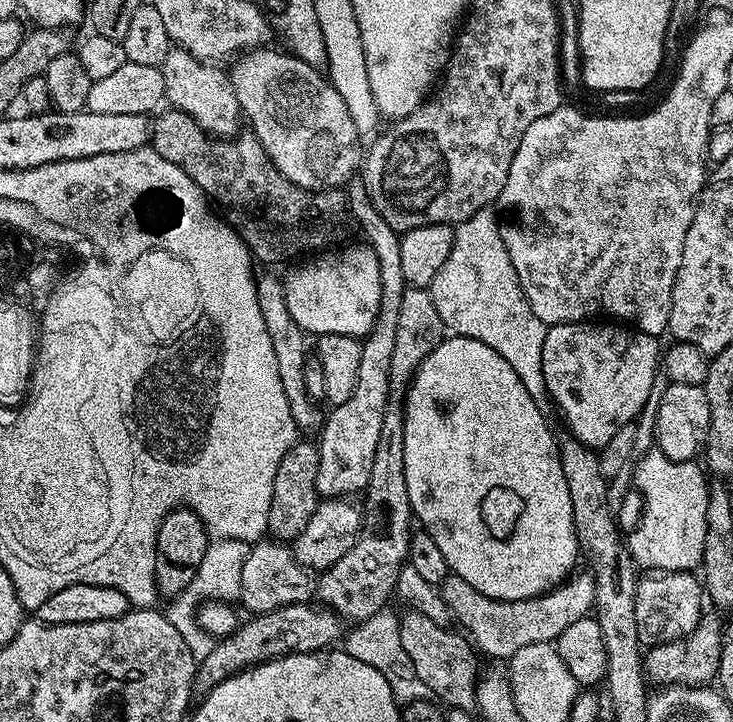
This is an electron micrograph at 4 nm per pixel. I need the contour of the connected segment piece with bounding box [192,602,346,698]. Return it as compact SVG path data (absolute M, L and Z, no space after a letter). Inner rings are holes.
M316 602L307 604L291 604L278 610L261 612L253 615L252 620L241 623L228 636L219 637L216 644L205 656L199 657L196 665L196 677L192 683L192 691L203 698L217 688L226 678L236 676L253 668L255 664L264 664L267 660L277 660L299 652L323 652L331 649L332 644L341 639L346 632L345 621L337 612L325 608Z

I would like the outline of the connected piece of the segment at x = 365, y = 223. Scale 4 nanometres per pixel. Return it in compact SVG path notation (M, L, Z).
M356 178L347 185L346 195L349 204L352 206L352 218L353 221L365 232L368 237L366 237L367 243L376 251L376 257L380 259L378 262L378 270L380 271L380 285L382 286L382 302L380 303L380 312L376 315L376 325L372 327L372 331L368 333L367 336L363 337L362 343L360 345L360 361L358 362L358 378L354 382L354 394L350 394L350 398L346 398L346 402L335 405L331 409L332 413L325 415L322 420L322 427L319 429L318 437L318 447L320 453L318 454L318 478L316 479L316 490L321 497L324 498L352 498L355 497L355 492L357 494L363 493L367 489L368 483L370 482L370 470L374 467L374 453L378 451L378 434L382 434L382 418L384 417L384 411L388 405L388 375L390 374L390 358L394 354L394 334L398 334L398 309L402 306L402 294L406 287L404 283L404 275L402 274L402 254L400 253L400 236L392 229L386 222L386 218L382 218L382 214L378 214L378 210L374 205L372 205L372 199L368 196L368 191L364 185L363 179Z

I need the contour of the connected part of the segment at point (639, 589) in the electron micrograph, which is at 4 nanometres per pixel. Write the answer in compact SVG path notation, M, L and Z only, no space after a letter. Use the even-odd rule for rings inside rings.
M666 572L644 574L637 579L634 618L640 639L645 645L665 644L690 634L705 611L706 597L699 575L692 572Z

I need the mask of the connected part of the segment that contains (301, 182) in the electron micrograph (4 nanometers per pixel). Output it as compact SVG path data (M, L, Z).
M271 47L249 49L231 65L229 76L238 104L252 134L262 143L267 156L288 181L308 191L336 190L347 185L362 162L360 137L354 120L342 96L334 90L331 81L319 70L302 62L289 52L270 50Z

